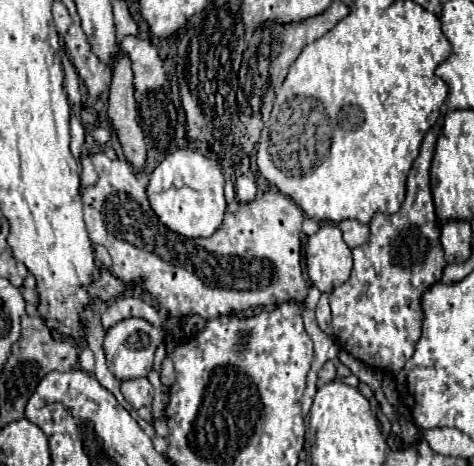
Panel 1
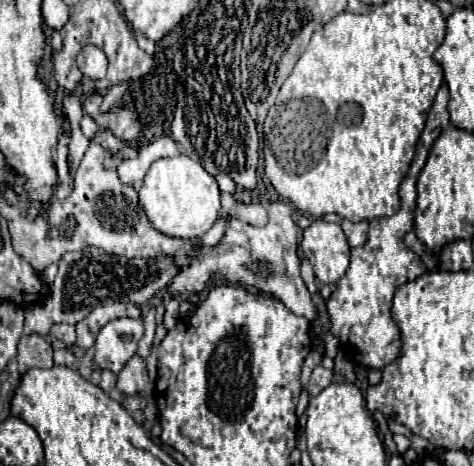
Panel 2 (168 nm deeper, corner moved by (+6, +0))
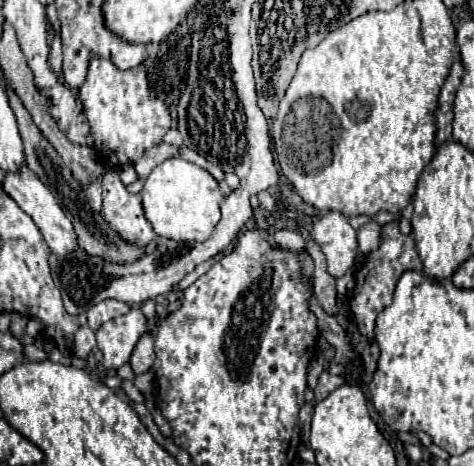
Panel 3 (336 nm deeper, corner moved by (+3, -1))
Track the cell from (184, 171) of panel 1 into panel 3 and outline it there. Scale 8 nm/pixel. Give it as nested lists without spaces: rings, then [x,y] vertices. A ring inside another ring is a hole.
[[[171,157],[157,165],[147,177],[141,197],[145,217],[159,237],[173,241],[205,241],[219,223],[219,205],[223,195],[217,181],[205,169],[181,157]]]

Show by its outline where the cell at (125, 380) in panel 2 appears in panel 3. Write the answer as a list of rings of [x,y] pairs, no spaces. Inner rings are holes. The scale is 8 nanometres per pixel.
[[[145,331],[145,335],[141,335],[141,339],[137,341],[137,347],[131,355],[131,367],[135,371],[135,375],[145,373],[151,369],[153,361],[155,361],[155,351],[153,351],[153,341],[155,341],[155,333]]]

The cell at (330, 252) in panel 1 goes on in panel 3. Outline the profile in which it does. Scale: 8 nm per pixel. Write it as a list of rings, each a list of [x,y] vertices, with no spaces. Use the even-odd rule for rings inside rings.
[[[329,211],[313,223],[313,239],[325,253],[327,271],[333,277],[345,275],[345,271],[355,263],[359,253],[357,231],[349,225],[349,219],[343,213]]]

